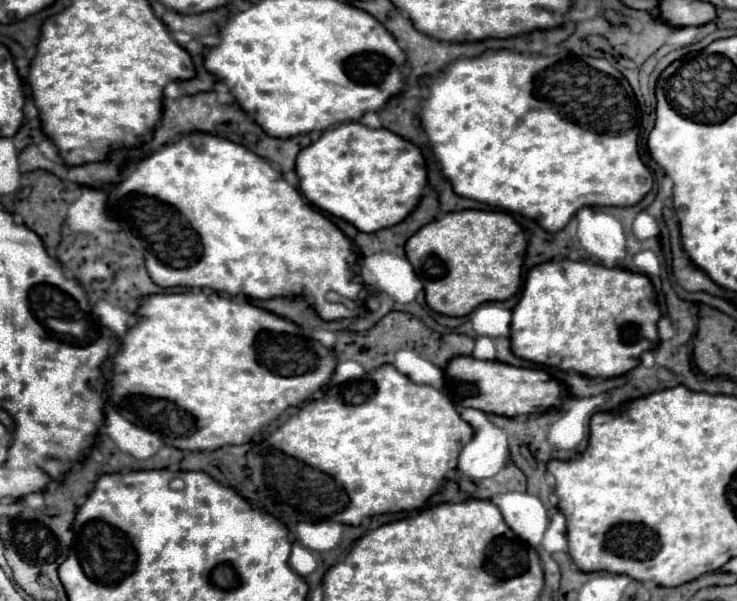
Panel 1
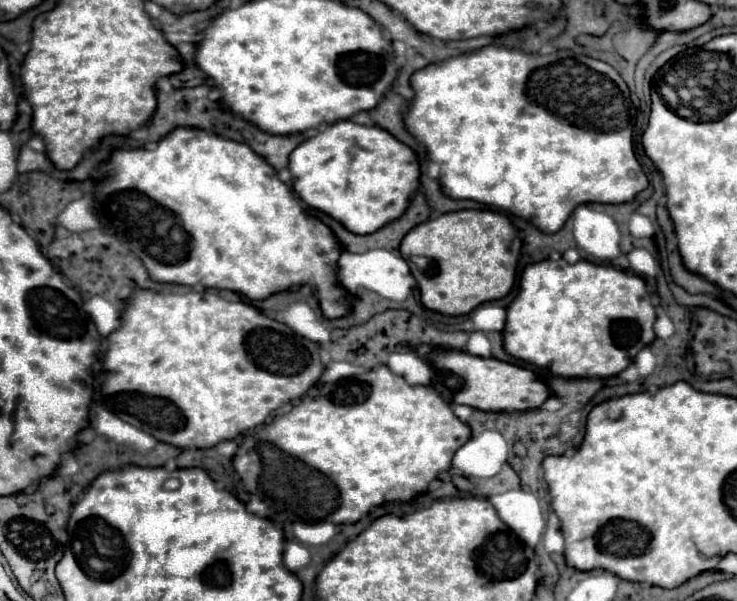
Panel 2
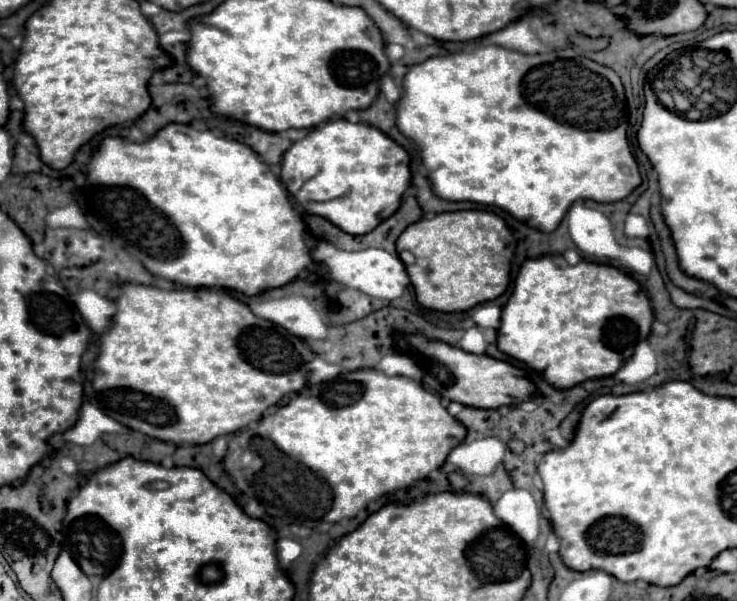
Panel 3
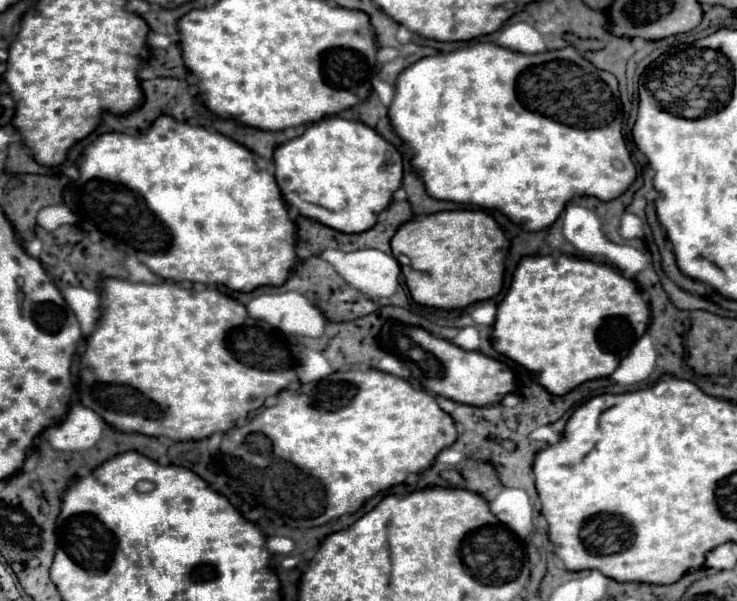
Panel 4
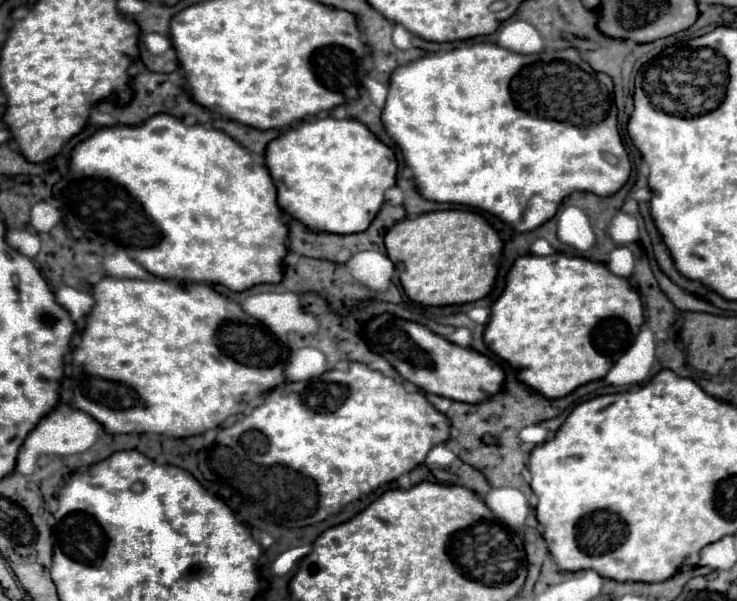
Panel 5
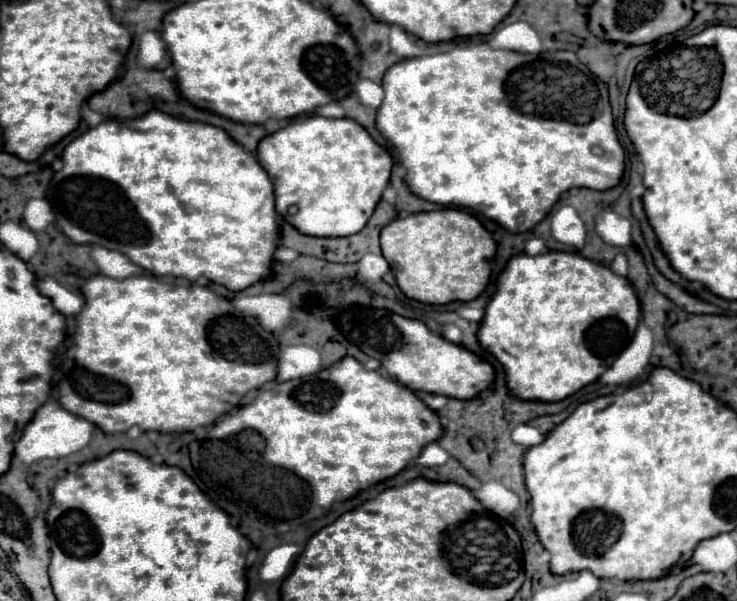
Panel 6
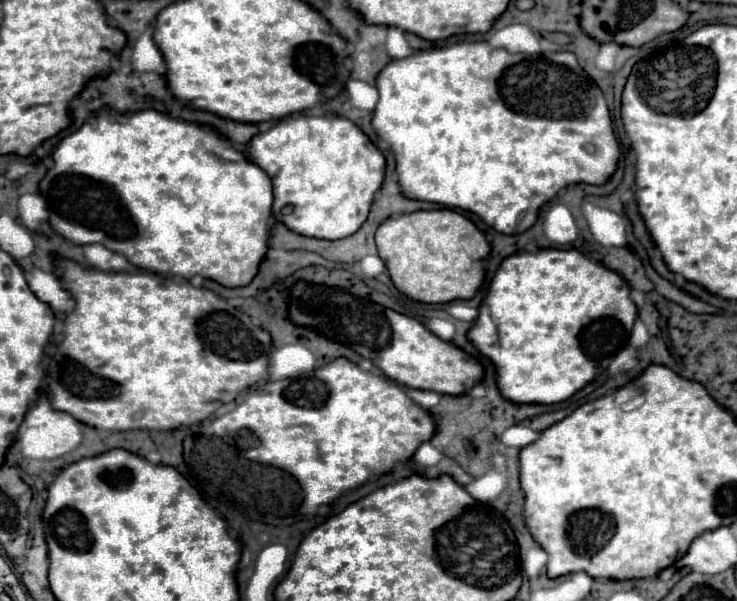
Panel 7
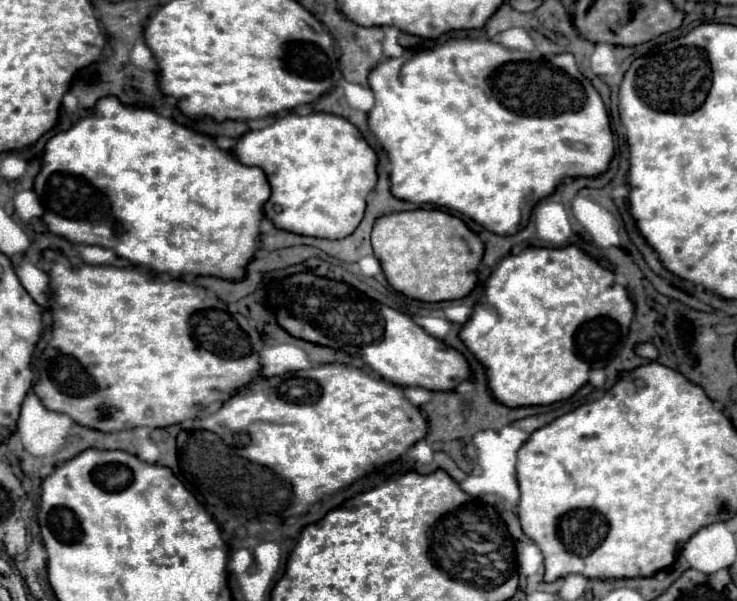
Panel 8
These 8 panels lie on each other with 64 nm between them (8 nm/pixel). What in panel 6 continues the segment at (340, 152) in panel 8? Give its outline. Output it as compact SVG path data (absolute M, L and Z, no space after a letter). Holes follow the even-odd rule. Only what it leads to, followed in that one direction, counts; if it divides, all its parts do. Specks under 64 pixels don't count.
M304 116L290 120L284 128L264 136L258 142L256 158L274 182L276 212L286 222L296 226L298 232L308 236L352 236L360 232L360 228L364 228L372 216L384 188L388 186L392 170L390 154L378 146L358 122L350 118L330 120L322 116ZM290 206L296 206L294 214L290 214Z

